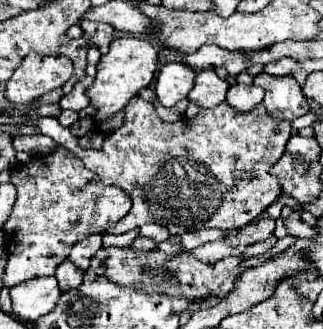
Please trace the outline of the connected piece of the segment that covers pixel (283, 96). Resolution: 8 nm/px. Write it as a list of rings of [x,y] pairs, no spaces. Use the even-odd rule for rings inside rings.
[[[259,73],[255,75],[253,85],[265,89],[263,105],[275,121],[291,121],[307,113],[307,99],[293,77],[273,77]]]

